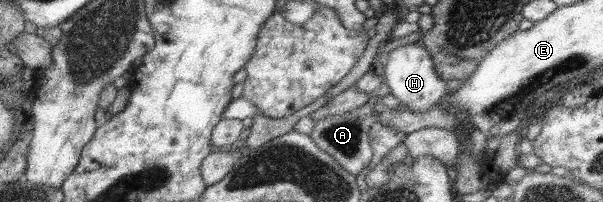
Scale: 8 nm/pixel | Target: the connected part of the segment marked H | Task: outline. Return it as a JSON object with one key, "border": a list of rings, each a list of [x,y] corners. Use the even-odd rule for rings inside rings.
{"border":[[[414,42],[402,45],[402,47],[394,47],[388,53],[379,71],[384,78],[384,83],[390,89],[390,94],[398,100],[399,104],[405,105],[408,111],[416,113],[429,111],[430,106],[439,103],[451,86],[435,73],[433,60],[426,49]]]}

